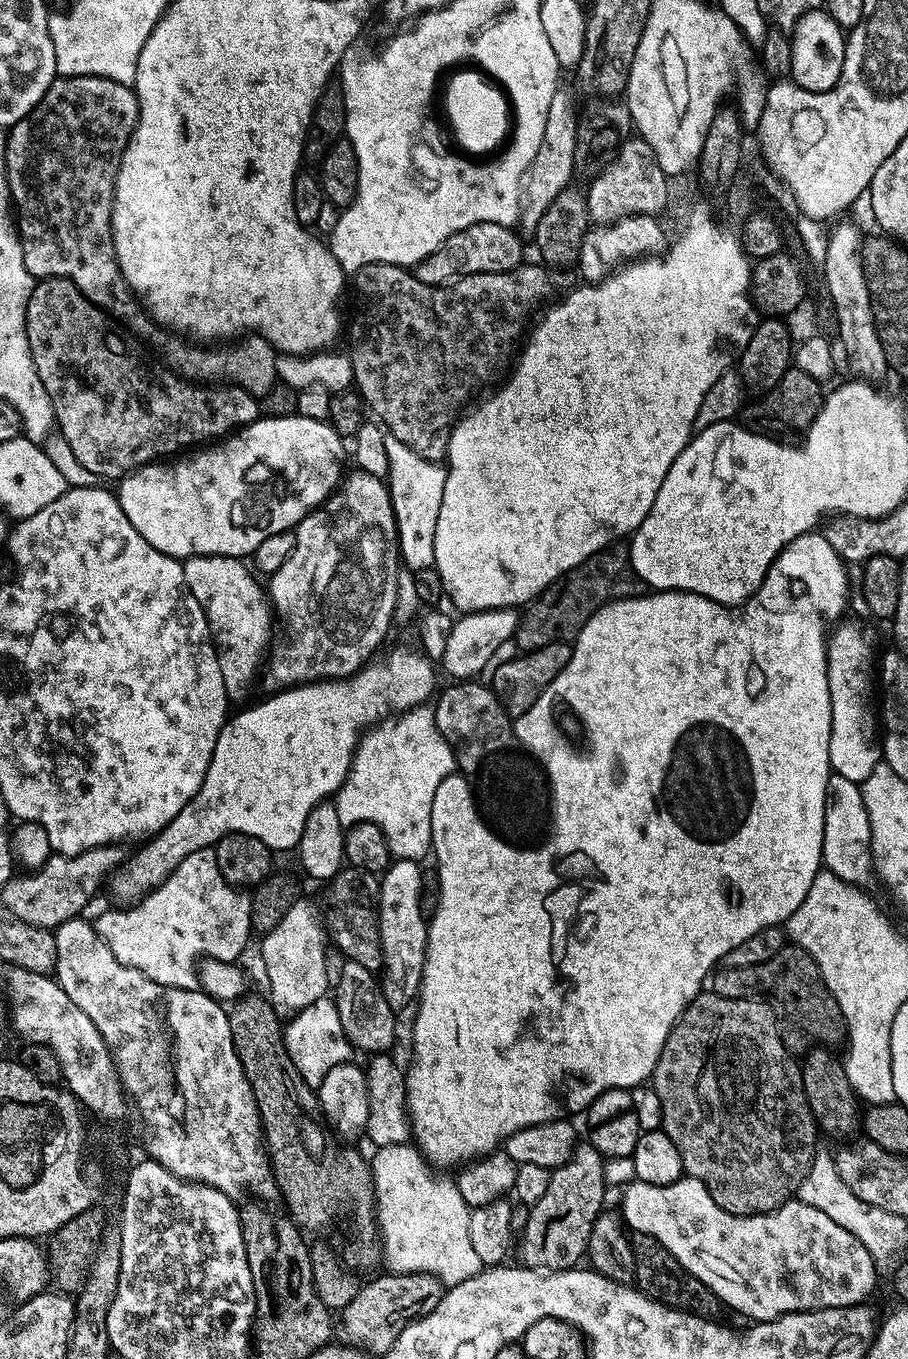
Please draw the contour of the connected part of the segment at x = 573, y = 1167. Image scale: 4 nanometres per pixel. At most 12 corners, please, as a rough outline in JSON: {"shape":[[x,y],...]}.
{"shape":[[584,1142],[529,1207],[523,1267],[575,1268],[606,1204]]}

